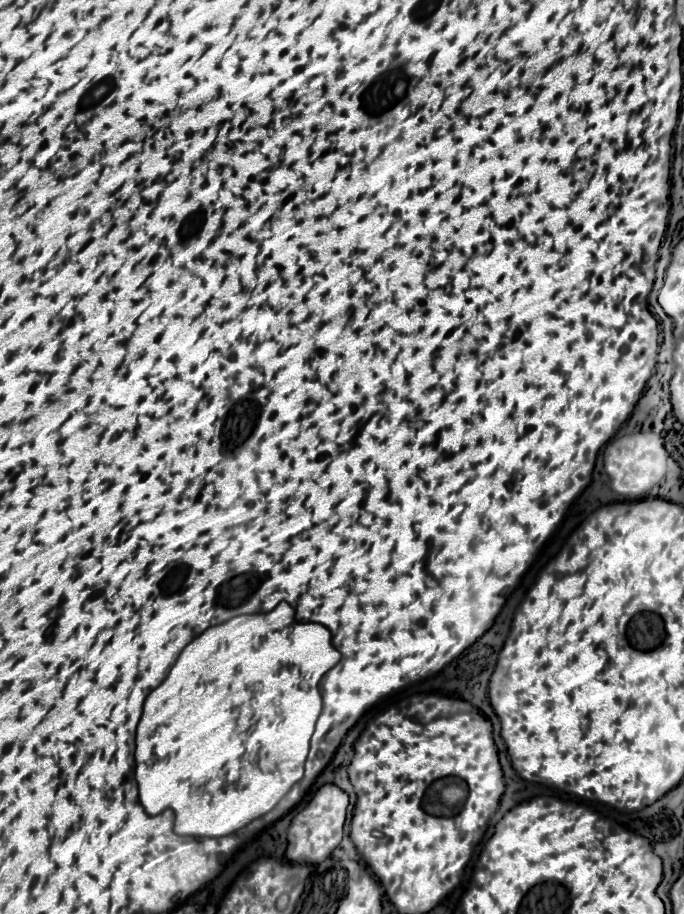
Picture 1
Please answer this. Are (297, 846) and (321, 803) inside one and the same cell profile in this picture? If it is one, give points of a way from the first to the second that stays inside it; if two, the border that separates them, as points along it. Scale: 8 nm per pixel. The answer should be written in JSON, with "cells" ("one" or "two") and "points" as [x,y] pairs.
{"cells":"one","points":[[298,821]]}

